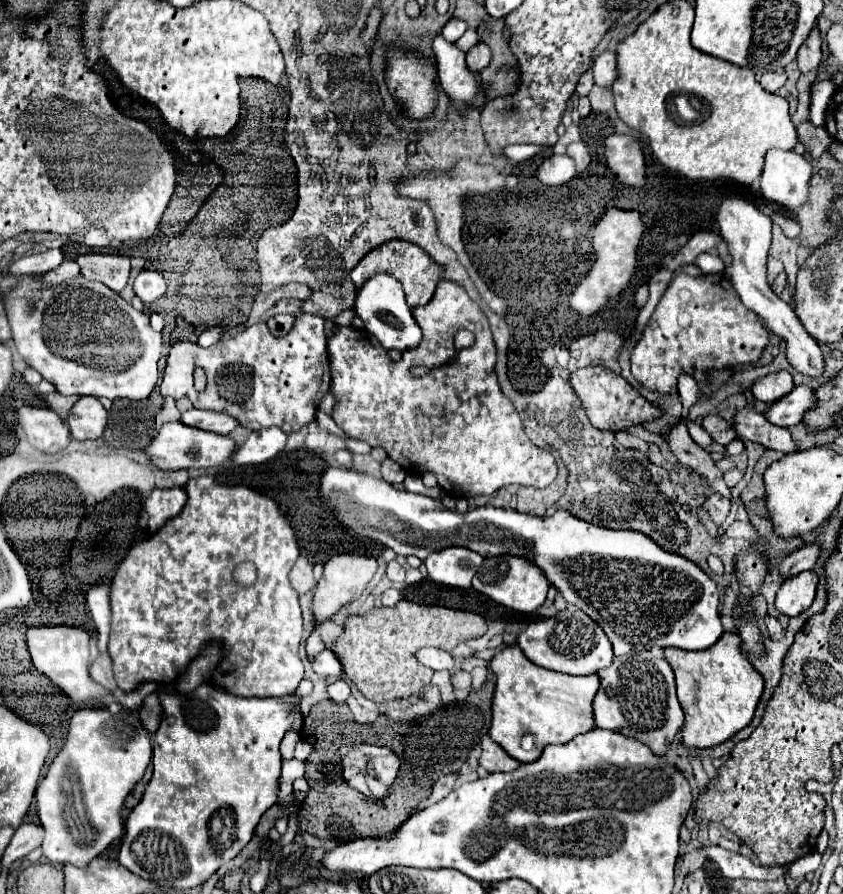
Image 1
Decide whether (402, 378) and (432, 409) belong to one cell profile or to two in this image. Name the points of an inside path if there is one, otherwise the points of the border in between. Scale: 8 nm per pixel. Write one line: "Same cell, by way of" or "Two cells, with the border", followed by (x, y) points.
Same cell, by way of (415, 401), (425, 401)

